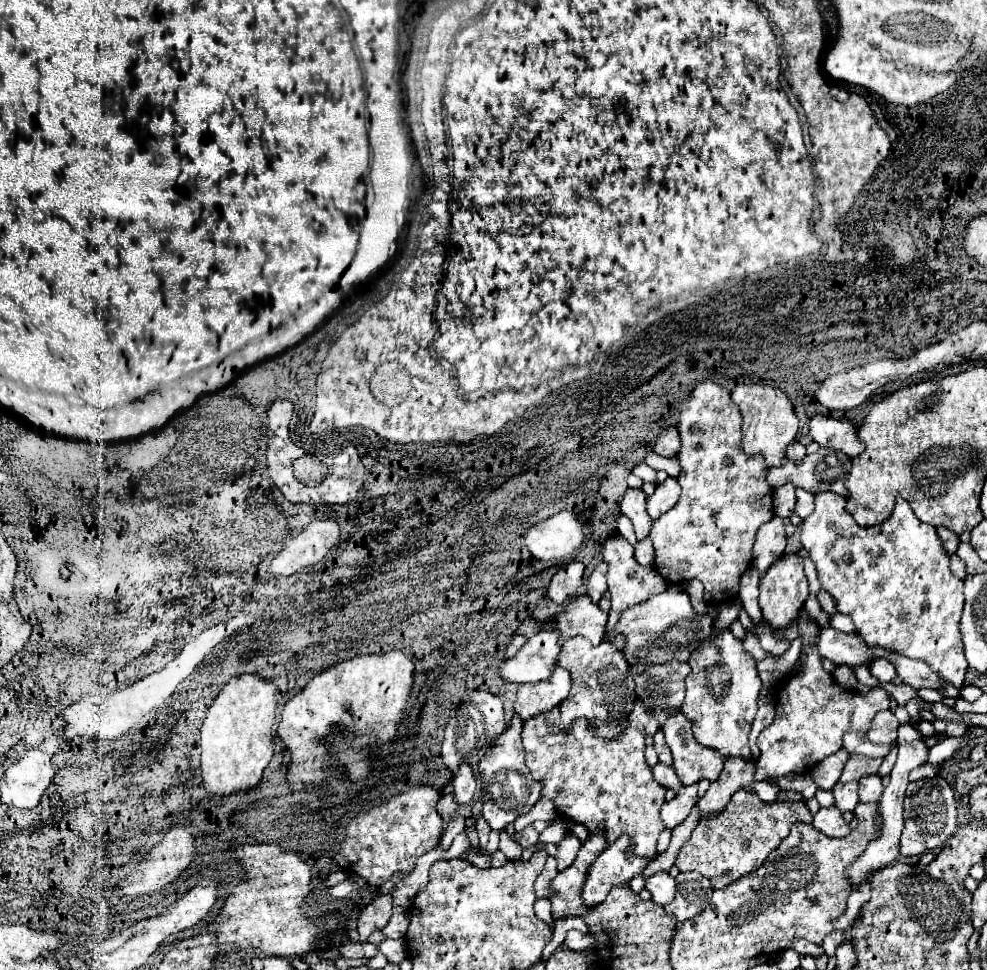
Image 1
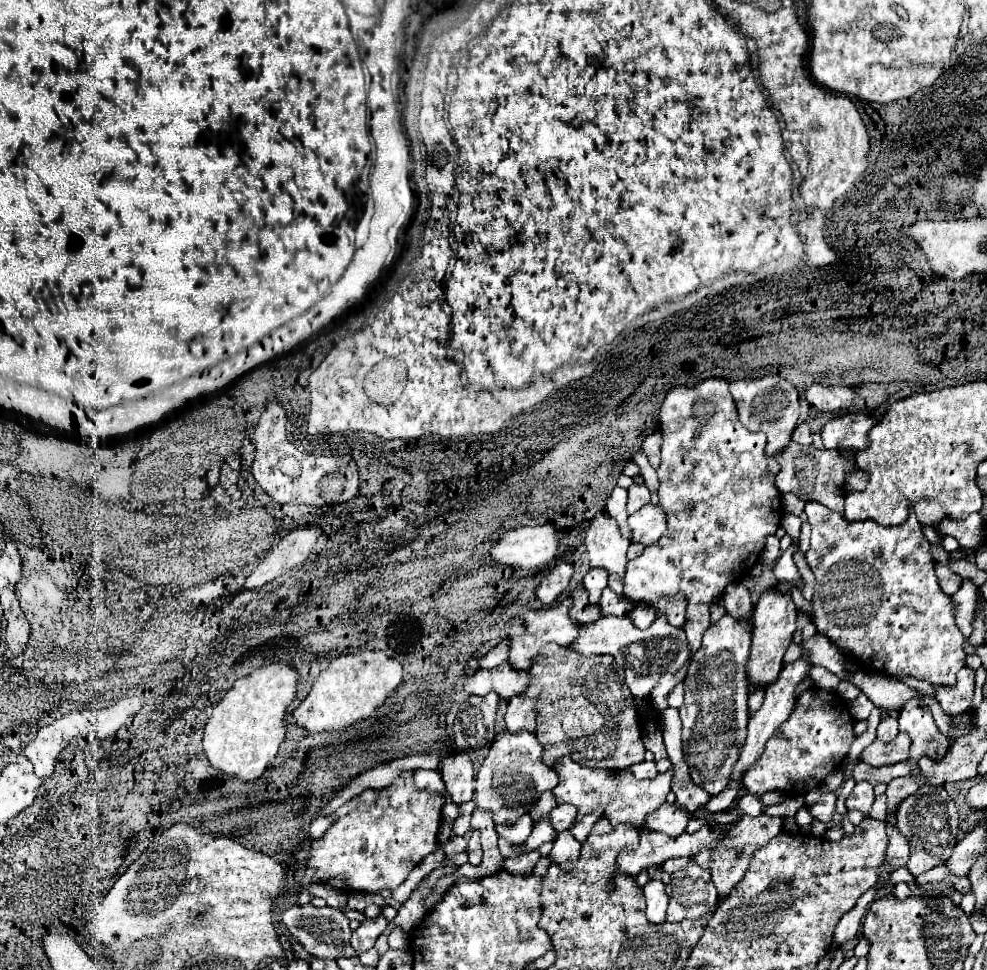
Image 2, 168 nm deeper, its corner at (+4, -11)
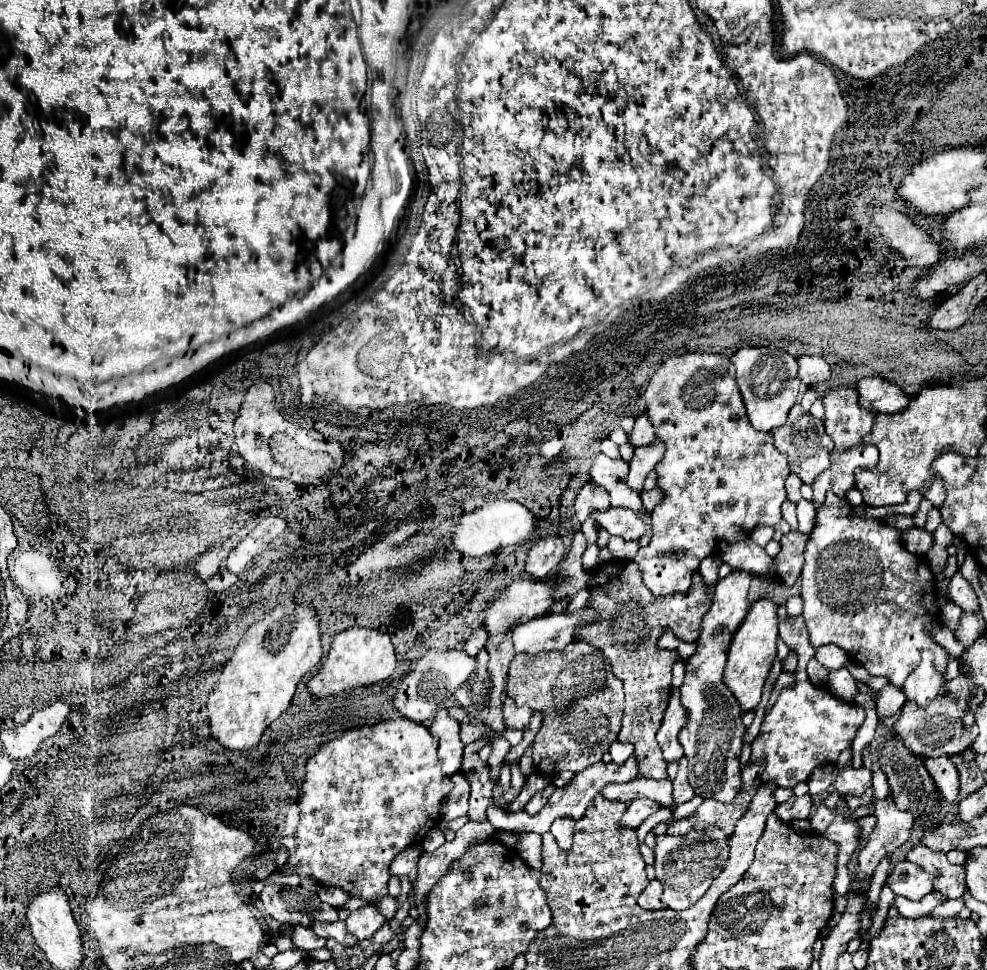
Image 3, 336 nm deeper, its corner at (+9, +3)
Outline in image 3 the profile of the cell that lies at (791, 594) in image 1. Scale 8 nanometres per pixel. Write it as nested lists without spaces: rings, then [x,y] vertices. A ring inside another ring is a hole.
[[[770,599],[756,601],[750,607],[742,625],[738,627],[738,631],[734,633],[730,649],[728,649],[728,661],[726,661],[722,681],[726,681],[724,683],[726,687],[730,687],[730,691],[734,693],[742,711],[754,711],[756,705],[760,703],[766,677],[768,677],[772,661],[776,657],[776,637],[778,637],[776,609],[778,609],[778,605]]]

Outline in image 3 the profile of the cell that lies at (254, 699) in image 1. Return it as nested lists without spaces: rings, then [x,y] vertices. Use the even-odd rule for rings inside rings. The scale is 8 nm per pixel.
[[[308,601],[276,605],[248,627],[206,703],[212,737],[232,751],[254,749],[270,723],[288,709],[304,675],[322,659],[320,637],[320,615]]]

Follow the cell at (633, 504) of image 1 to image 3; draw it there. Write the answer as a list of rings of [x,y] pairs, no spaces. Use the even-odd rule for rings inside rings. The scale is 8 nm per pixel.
[[[654,437],[654,441],[650,445],[644,447],[636,447],[634,449],[634,457],[630,461],[630,475],[628,475],[628,485],[642,491],[644,479],[648,475],[648,471],[652,471],[656,467],[656,463],[664,457],[664,441],[660,437]]]

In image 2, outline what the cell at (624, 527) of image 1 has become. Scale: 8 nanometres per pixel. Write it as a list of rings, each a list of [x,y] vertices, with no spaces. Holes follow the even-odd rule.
[[[615,487],[613,493],[609,495],[607,499],[607,513],[617,521],[619,525],[619,531],[625,539],[631,539],[631,529],[627,525],[627,509],[625,509],[625,503],[627,503],[627,491],[621,489],[621,487]]]

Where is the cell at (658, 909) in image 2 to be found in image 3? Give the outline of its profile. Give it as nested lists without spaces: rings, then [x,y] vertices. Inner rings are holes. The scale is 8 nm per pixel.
[[[656,879],[656,881],[650,881],[650,885],[644,889],[644,893],[640,895],[638,899],[638,905],[646,911],[656,911],[656,909],[666,909],[666,905],[662,903],[660,899],[662,895],[662,883]]]

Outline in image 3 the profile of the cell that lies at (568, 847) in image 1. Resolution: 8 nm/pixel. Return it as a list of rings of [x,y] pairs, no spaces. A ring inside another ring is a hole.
[[[558,817],[552,827],[550,827],[550,833],[556,837],[556,843],[560,845],[560,849],[568,851],[572,847],[572,837],[574,837],[574,819],[572,817]]]

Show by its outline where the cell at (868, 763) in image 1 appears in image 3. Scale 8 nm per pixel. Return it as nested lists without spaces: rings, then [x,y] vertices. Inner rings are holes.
[[[938,757],[938,759],[924,759],[926,769],[932,773],[932,779],[936,787],[940,787],[942,797],[948,803],[958,803],[960,795],[960,777],[958,777],[958,767],[950,757]]]

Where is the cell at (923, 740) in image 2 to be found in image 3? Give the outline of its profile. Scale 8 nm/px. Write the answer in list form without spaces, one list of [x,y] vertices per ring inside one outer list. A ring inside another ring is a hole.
[[[924,649],[920,665],[908,675],[902,689],[908,695],[908,699],[916,701],[918,705],[926,705],[928,701],[936,699],[944,683],[946,683],[946,673],[934,667],[934,653],[930,653],[930,649]]]

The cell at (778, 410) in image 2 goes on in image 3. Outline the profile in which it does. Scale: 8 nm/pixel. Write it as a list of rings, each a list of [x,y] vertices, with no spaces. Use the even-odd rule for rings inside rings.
[[[744,345],[730,357],[730,361],[736,367],[736,381],[738,381],[742,399],[746,403],[752,427],[758,431],[772,431],[784,425],[788,419],[790,407],[798,401],[798,391],[800,391],[796,359],[782,349]]]

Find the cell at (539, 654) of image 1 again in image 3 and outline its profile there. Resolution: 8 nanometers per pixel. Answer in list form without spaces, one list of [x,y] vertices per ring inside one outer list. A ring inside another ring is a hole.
[[[430,649],[414,667],[414,671],[410,671],[402,683],[398,685],[396,693],[392,695],[392,707],[404,715],[410,721],[416,723],[424,723],[426,719],[430,719],[438,705],[446,705],[446,701],[450,699],[450,695],[470,677],[470,673],[476,667],[476,659],[468,657],[464,651],[456,651],[456,649]]]

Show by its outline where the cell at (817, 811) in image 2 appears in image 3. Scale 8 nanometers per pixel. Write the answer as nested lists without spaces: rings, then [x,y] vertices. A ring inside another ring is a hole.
[[[804,795],[804,797],[790,797],[788,801],[780,803],[774,811],[776,817],[780,817],[782,823],[790,823],[790,821],[796,821],[796,819],[808,819],[812,811],[812,799],[810,795]]]

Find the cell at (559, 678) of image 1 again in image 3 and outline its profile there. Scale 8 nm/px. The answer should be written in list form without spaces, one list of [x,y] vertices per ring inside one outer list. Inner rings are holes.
[[[510,697],[504,699],[504,723],[508,729],[526,729],[532,717],[532,709],[528,705],[518,707]]]

